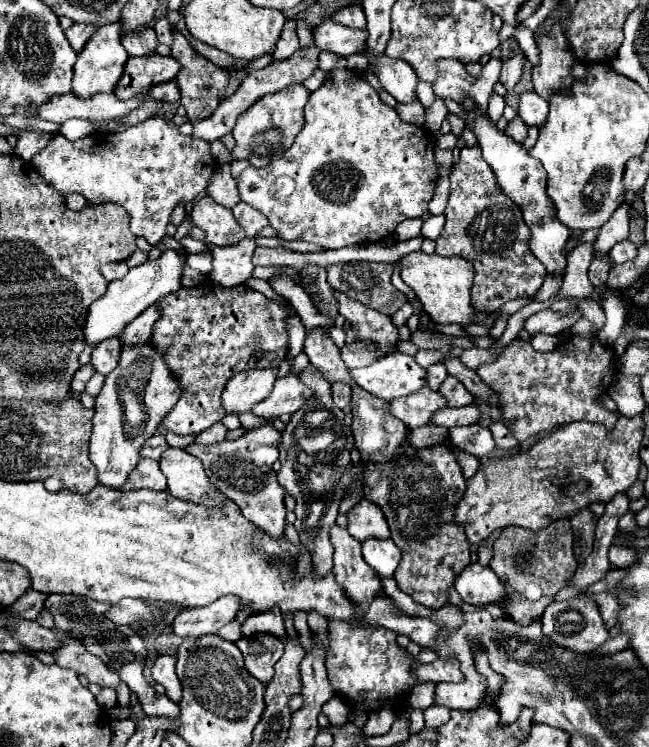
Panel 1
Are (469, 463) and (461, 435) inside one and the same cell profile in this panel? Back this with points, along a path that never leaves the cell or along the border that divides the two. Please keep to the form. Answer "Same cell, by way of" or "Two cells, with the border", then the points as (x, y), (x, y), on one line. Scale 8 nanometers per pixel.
Two cells, with the border (446, 433), (450, 436), (451, 442), (455, 443), (455, 446), (481, 460)

